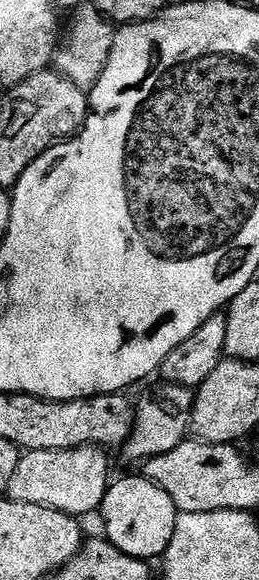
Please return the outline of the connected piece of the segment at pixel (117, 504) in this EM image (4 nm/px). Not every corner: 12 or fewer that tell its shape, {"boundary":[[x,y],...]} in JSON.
{"boundary":[[141,474],[114,479],[104,539],[146,562],[164,557],[175,502]]}

